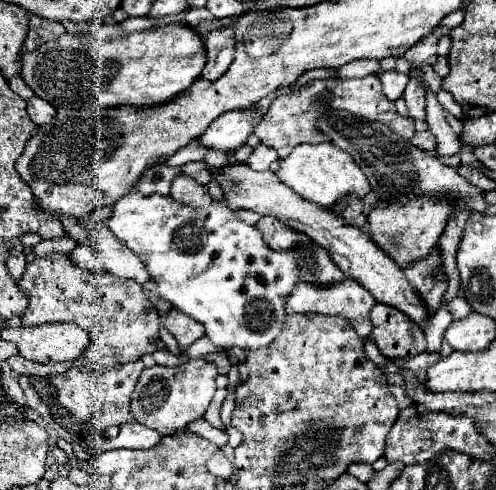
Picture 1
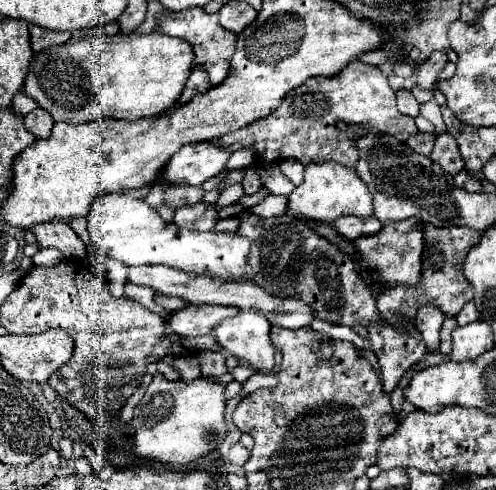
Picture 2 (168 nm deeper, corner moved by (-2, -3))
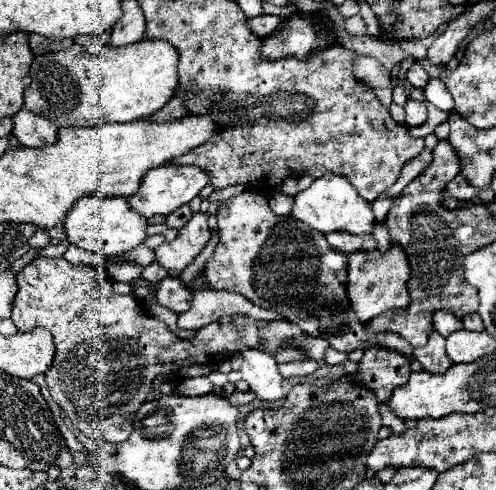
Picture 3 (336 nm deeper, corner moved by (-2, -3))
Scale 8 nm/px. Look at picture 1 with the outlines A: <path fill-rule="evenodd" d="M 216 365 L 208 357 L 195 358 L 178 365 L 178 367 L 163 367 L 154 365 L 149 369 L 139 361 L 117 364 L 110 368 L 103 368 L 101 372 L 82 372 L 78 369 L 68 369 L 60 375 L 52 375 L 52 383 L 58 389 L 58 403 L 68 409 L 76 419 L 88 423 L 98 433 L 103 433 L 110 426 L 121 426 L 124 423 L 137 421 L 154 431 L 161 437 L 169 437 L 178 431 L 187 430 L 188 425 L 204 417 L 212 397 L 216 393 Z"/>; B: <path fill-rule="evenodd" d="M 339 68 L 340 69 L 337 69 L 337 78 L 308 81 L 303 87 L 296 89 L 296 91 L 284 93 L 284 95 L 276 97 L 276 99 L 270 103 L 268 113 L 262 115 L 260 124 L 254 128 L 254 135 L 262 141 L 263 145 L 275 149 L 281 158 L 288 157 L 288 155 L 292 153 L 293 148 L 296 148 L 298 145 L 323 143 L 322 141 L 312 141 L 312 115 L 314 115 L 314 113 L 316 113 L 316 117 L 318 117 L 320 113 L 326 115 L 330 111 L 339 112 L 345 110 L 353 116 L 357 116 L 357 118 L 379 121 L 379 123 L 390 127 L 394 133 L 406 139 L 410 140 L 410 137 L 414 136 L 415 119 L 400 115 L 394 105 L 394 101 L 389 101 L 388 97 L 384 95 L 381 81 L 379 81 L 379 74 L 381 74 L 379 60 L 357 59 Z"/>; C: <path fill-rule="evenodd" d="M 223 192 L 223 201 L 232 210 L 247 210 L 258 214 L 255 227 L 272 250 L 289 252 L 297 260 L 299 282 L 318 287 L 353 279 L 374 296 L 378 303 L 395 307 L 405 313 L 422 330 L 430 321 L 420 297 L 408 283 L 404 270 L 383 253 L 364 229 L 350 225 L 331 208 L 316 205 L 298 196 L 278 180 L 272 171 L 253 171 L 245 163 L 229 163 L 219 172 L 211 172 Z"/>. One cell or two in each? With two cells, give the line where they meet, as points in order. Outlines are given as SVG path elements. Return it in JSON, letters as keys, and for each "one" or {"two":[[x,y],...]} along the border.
{"A":{"two":[[144,367],[130,395],[129,413],[136,419]]},"B":{"two":[[378,74],[367,74],[363,77],[337,78]]},"C":{"two":[[258,216],[276,216],[309,236],[325,250],[347,277]]}}

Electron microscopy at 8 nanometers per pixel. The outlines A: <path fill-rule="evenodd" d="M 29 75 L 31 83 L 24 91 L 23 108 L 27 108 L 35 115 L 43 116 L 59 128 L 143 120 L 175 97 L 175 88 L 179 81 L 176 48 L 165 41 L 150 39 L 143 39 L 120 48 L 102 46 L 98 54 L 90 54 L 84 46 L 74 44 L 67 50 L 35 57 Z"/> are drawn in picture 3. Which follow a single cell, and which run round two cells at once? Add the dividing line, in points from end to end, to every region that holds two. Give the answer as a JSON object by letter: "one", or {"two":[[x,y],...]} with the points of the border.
{"A":"one"}

